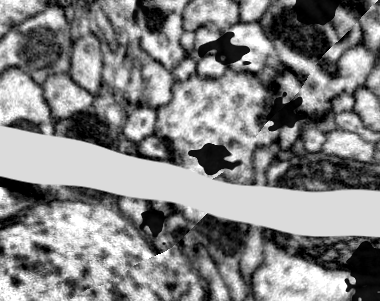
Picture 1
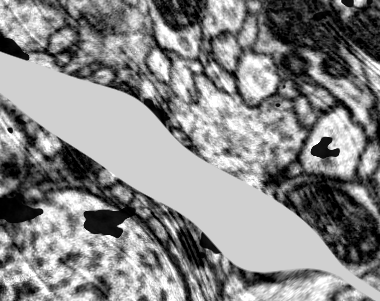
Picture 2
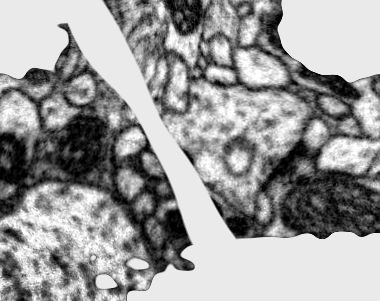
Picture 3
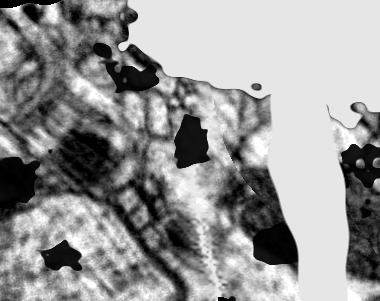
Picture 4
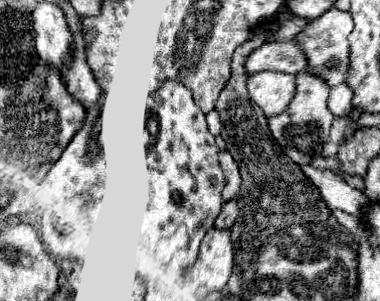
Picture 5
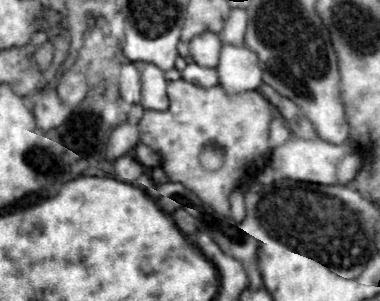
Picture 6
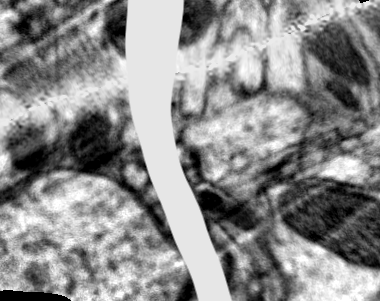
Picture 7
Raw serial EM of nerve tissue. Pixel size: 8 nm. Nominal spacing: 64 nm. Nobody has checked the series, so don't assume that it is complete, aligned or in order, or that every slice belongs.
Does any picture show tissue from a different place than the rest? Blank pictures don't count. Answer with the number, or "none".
5

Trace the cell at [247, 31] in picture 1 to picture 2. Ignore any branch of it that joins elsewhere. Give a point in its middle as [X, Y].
[256, 80]

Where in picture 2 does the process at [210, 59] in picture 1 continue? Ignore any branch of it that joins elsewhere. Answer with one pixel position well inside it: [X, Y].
[220, 78]

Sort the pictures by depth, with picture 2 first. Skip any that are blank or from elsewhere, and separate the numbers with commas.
2, 4, 6, 3, 7, 1

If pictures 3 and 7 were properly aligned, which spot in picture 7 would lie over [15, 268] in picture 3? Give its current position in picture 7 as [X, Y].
[3, 250]

